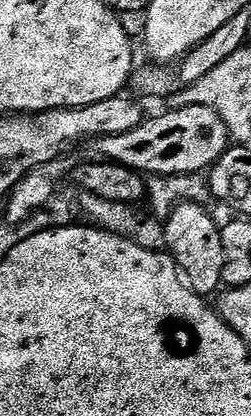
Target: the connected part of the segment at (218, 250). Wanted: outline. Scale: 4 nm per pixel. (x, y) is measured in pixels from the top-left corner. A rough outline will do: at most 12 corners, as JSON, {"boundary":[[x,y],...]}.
{"boundary":[[199,202],[166,216],[166,251],[199,296],[223,284],[220,221]]}

